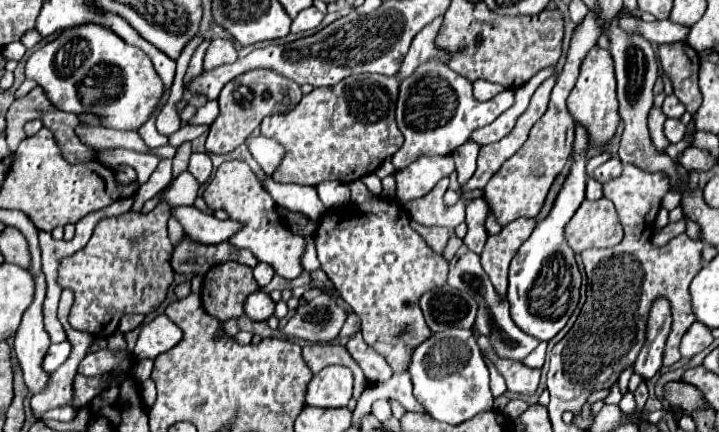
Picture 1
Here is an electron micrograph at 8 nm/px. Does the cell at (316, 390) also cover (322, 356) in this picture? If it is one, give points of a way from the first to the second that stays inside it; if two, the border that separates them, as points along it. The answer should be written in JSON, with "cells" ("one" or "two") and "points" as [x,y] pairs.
{"cells":"two","points":[[314,374],[322,371],[329,365],[339,364],[348,367],[354,377],[354,396]]}

